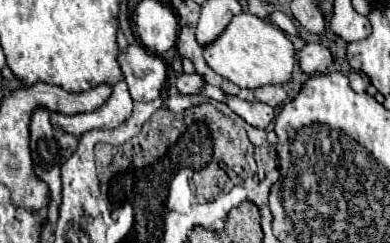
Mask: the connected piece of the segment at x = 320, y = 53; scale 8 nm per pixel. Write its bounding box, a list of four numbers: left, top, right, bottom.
[299,42,333,74]

